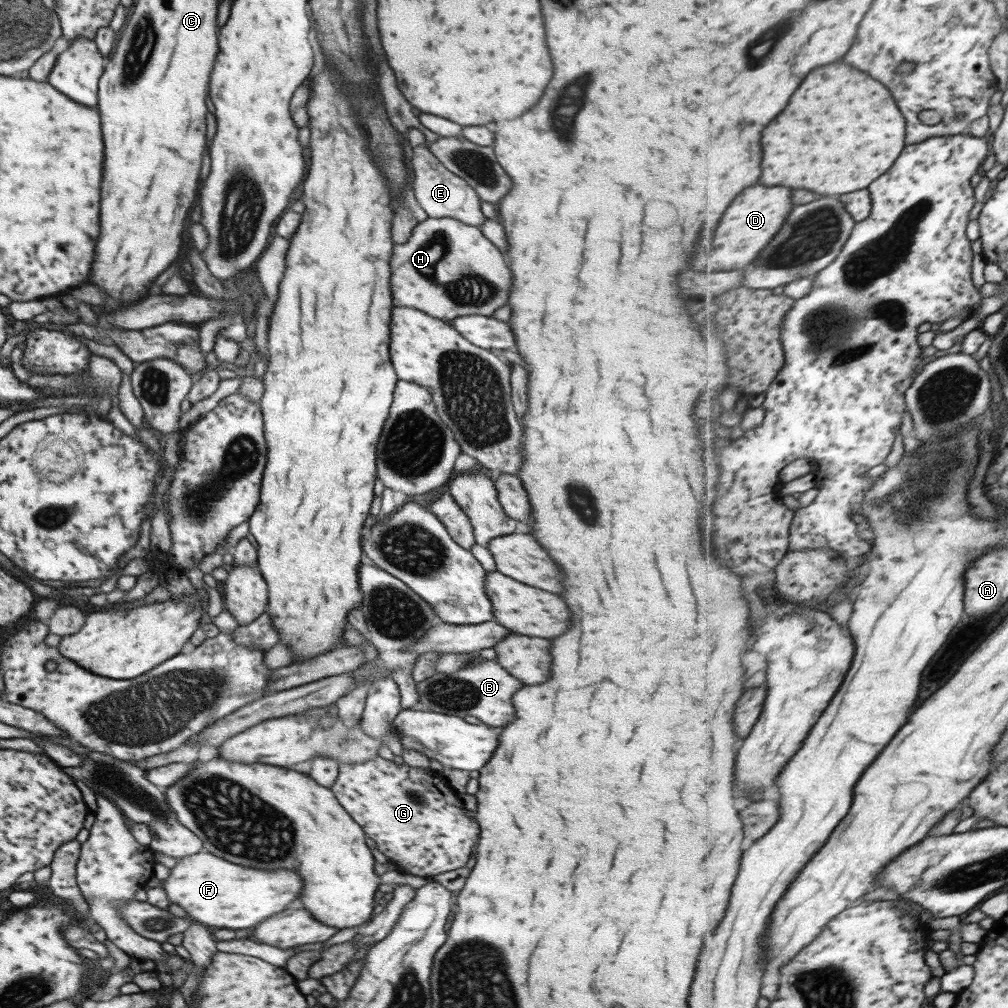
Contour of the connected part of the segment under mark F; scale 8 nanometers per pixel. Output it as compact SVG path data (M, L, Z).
M205 850L178 859L170 869L170 875L160 884L167 892L169 901L184 908L194 922L212 930L244 930L257 926L266 918L295 906L305 883L296 870L250 868L234 864Z

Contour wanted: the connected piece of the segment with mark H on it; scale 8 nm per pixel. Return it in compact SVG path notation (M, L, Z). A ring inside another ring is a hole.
M430 218L417 224L404 244L392 248L391 288L394 306L416 308L428 316L450 322L459 316L478 314L492 316L495 310L507 304L512 286L508 259L492 244L477 226L470 226L456 218Z

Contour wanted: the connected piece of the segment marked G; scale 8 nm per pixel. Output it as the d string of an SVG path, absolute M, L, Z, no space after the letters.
M377 756L374 760L339 765L339 773L331 789L346 812L372 838L378 850L392 861L398 870L430 880L442 872L465 866L470 860L472 847L479 838L480 827L466 815L457 790L442 775L430 769L396 765L394 761Z

